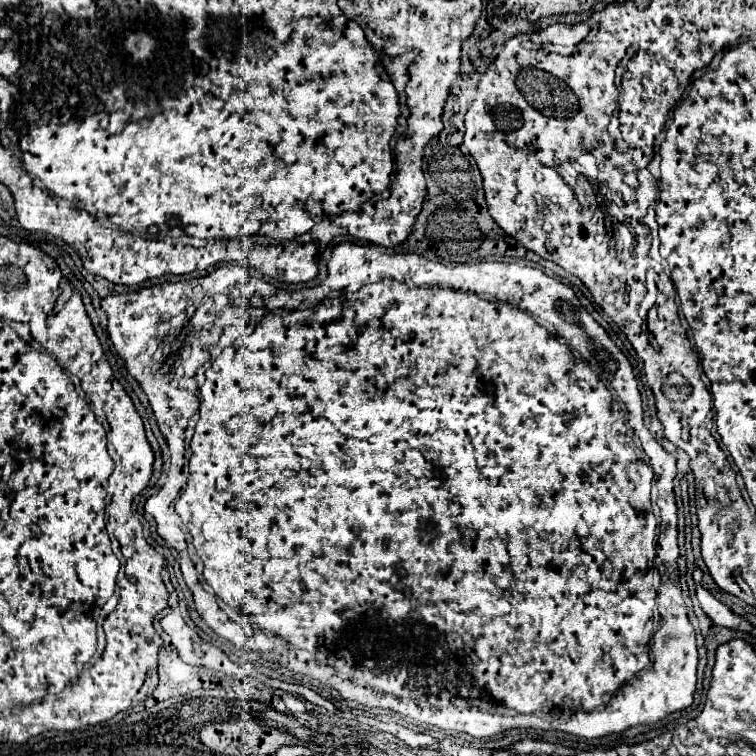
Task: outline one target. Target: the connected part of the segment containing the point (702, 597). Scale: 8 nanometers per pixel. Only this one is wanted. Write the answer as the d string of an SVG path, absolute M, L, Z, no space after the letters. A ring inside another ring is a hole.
M697 586L697 600L701 604L701 610L711 618L713 624L717 626L725 626L725 628L737 628L737 622L743 620L737 614L733 614L725 604L721 604L719 600L715 600L705 588Z

